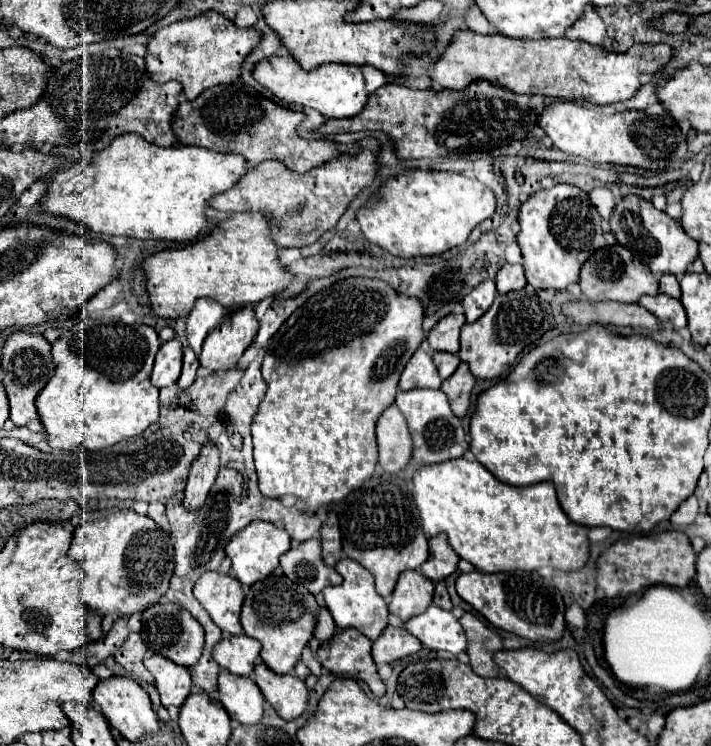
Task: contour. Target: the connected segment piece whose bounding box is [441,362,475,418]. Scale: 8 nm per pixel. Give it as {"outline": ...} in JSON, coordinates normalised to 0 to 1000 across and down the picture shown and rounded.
{"outline":[[[648,485],[646,493],[643,493],[643,501],[637,501],[637,507],[629,507],[620,515],[620,523],[626,523],[626,528],[632,531],[637,552],[646,560],[651,560],[657,555],[657,550],[660,550],[665,517],[668,517],[668,504],[662,501],[657,485]]]}

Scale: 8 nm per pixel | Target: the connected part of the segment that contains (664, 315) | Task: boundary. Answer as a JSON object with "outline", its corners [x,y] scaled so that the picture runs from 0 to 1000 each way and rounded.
{"outline":[[[921,394],[921,397],[904,397],[899,402],[904,413],[910,413],[916,421],[921,421],[930,432],[944,432],[949,440],[966,437],[963,413],[955,402],[941,399],[938,394]]]}

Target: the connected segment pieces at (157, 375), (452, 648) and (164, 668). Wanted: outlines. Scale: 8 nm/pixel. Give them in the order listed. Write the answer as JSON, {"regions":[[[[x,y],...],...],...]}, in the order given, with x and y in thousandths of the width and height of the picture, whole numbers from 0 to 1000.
{"regions":[[[[249,453],[232,458],[218,480],[215,501],[212,501],[212,515],[221,520],[229,517],[243,517],[252,509],[255,501],[255,483],[257,483],[257,469],[255,458]]],[[[612,810],[575,828],[570,842],[603,871],[626,871],[634,877],[648,877],[657,871],[657,853],[646,831]]],[[[221,877],[204,882],[204,895],[218,909],[218,920],[224,925],[226,944],[232,949],[238,949],[238,946],[255,949],[260,936],[269,930],[266,898],[260,898],[257,893],[249,893],[246,887],[238,887],[235,882],[221,882]]]]}

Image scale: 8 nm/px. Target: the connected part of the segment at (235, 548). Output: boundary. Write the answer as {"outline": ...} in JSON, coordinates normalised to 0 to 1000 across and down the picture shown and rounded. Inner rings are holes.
{"outline":[[[361,697],[361,700],[353,700],[350,705],[345,705],[345,710],[339,710],[339,716],[328,718],[322,732],[316,735],[316,745],[328,753],[328,759],[325,759],[328,772],[339,783],[353,786],[356,780],[376,775],[392,759],[395,743],[401,743],[406,735],[409,735],[409,721],[398,708],[390,708],[387,702]]]}

